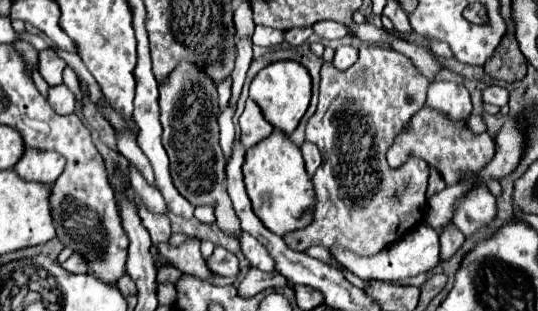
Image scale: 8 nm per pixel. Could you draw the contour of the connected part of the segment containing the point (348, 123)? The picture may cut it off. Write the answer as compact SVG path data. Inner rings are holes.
M363 46L359 50L359 60L347 68L345 72L337 70L331 62L325 62L323 68L321 68L321 88L319 88L319 106L317 106L317 112L309 118L307 122L307 130L305 130L305 142L313 142L317 144L317 148L321 150L321 166L317 168L315 176L311 178L313 182L313 192L315 192L315 204L313 204L313 222L309 226L305 226L305 230L293 230L293 234L285 234L285 242L289 248L297 250L297 252L305 252L307 248L311 246L323 246L323 248L329 248L329 246L345 246L347 250L353 250L355 254L361 254L361 256L373 256L377 252L381 252L383 248L387 248L389 244L401 240L407 232L411 232L415 228L415 224L421 224L423 220L423 208L425 208L425 192L427 192L427 178L429 178L429 170L427 170L427 164L421 160L421 158L407 158L407 162L403 166L399 166L397 170L389 168L387 160L385 160L385 154L389 150L389 146L395 142L395 138L407 128L411 116L423 108L425 104L425 94L427 94L427 86L429 86L429 80L417 70L417 66L403 54L395 52L393 48L383 48L383 46ZM399 182L401 182L401 200L395 200L395 192L399 190Z

